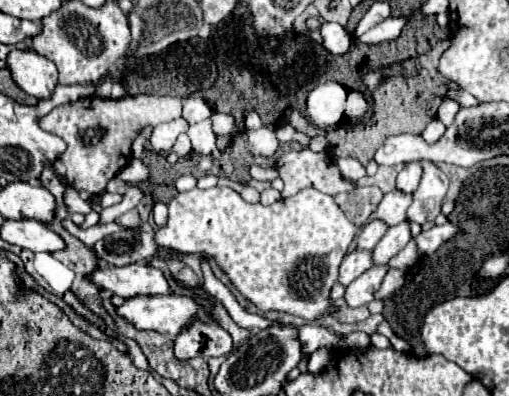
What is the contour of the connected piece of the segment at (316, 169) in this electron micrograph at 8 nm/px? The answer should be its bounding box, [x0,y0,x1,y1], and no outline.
[277,148,355,198]

